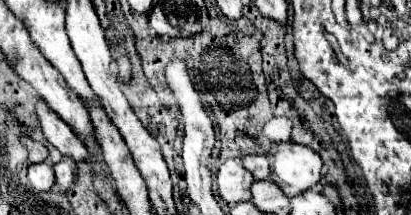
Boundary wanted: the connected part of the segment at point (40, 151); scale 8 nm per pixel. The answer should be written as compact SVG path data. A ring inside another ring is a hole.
M23 138L23 144L25 144L27 152L29 152L29 162L31 164L37 164L37 162L47 160L47 148L41 142L35 142L31 138Z

